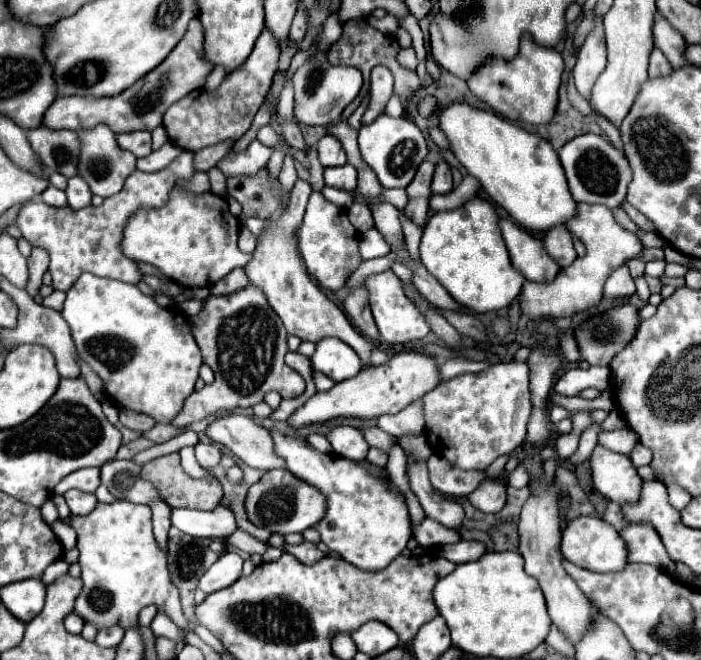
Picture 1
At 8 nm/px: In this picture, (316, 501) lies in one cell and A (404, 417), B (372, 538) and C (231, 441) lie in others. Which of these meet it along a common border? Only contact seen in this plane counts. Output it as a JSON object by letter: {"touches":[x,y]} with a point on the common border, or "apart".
{"A":"apart","B":{"touches":[314,488]},"C":{"touches":[274,469]}}

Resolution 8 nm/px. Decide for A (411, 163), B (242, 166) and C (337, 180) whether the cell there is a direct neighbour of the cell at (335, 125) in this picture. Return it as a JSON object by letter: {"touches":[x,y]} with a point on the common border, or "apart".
{"A":{"touches":[367,163]},"B":"apart","C":{"touches":[356,170]}}

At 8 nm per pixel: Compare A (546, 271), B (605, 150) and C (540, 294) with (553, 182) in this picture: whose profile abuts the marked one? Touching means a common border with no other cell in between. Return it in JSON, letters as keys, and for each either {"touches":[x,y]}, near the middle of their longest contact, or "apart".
{"A":{"touches":[524,228]},"B":{"touches":[565,177]},"C":{"touches":[573,216]}}

